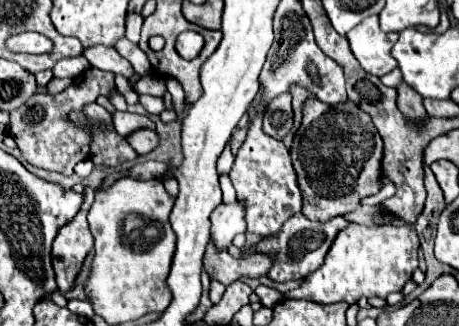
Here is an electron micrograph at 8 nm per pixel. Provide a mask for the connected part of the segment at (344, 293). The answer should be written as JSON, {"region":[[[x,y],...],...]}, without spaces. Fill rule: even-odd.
{"region":[[[350,223],[338,231],[324,265],[308,275],[304,283],[286,291],[286,299],[306,299],[318,305],[332,305],[338,301],[356,303],[360,297],[386,297],[400,291],[418,267],[418,235],[408,225],[358,225]]]}

